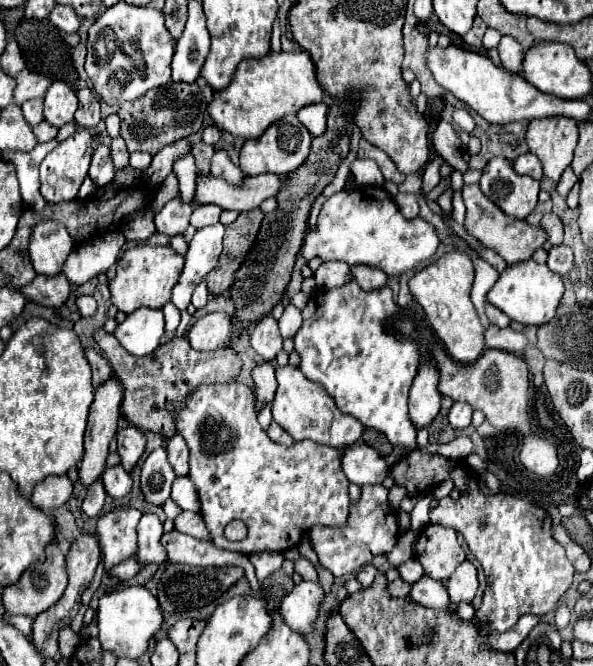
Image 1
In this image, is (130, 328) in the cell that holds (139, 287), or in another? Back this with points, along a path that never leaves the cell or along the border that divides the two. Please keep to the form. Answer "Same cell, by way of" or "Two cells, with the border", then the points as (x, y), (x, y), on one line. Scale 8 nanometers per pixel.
Two cells, with the border (127, 315), (130, 315), (131, 313), (134, 313), (137, 309), (143, 307), (162, 309)

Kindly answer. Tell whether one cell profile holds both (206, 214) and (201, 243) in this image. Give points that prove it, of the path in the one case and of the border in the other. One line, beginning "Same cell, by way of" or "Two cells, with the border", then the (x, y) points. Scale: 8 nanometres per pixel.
Two cells, with the border (196, 230), (203, 229), (203, 227), (209, 227), (209, 225), (216, 225), (220, 222)

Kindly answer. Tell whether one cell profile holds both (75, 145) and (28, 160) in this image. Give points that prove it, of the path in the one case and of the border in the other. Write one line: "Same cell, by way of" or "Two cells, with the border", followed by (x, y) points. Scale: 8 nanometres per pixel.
Two cells, with the border (51, 205), (40, 192), (40, 166), (43, 159), (57, 147), (58, 142)

